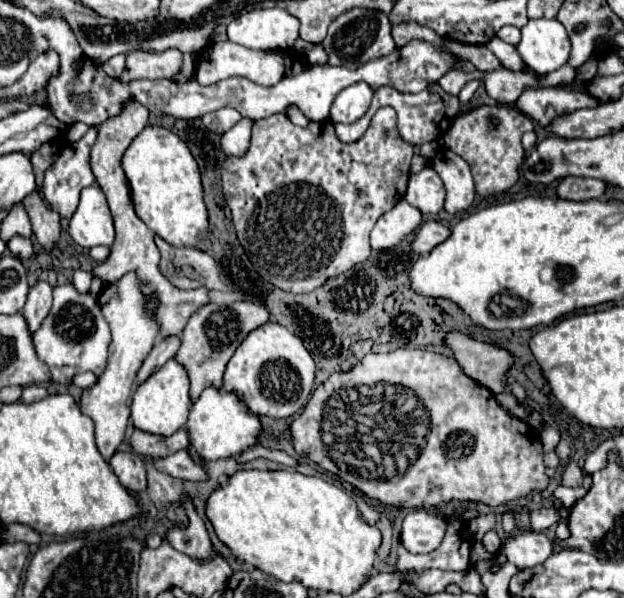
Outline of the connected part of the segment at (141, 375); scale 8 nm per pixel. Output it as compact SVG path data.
M169 337L169 339L159 339L151 353L145 357L141 369L137 371L137 379L135 379L135 387L139 387L141 383L145 383L153 373L157 373L171 357L175 357L179 349L179 337Z

